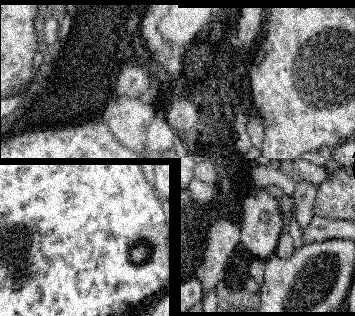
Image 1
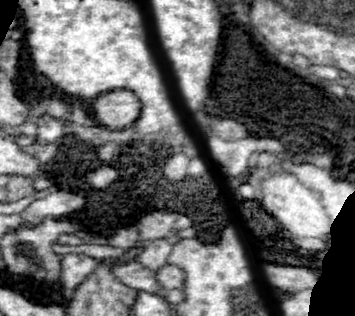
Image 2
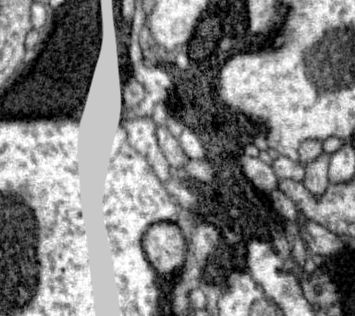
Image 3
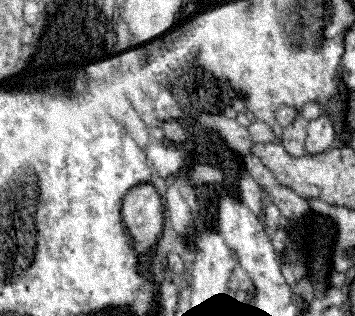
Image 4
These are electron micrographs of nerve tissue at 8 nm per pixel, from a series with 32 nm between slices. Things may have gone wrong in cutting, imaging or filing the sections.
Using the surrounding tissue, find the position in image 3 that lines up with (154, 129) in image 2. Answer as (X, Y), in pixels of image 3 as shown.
(174, 205)

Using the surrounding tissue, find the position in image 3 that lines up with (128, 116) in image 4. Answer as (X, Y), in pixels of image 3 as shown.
(151, 152)

